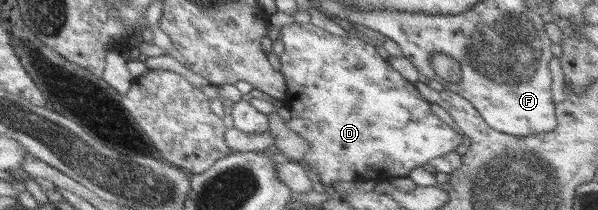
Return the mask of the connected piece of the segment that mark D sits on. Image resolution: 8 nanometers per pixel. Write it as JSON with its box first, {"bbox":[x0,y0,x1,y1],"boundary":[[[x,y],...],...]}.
{"bbox":[279,22,463,185],"boundary":[[[310,22],[282,27],[279,39],[284,43],[284,52],[279,57],[279,72],[284,77],[287,94],[283,104],[290,112],[290,120],[285,124],[312,145],[300,163],[315,171],[322,184],[331,185],[336,181],[378,183],[407,177],[412,169],[455,151],[463,143],[462,135],[432,112],[431,104],[422,99],[415,85],[390,66],[389,60],[380,56],[373,44],[350,36],[331,35]]]}

